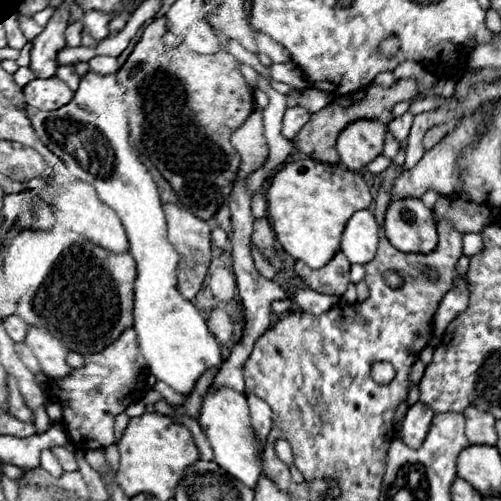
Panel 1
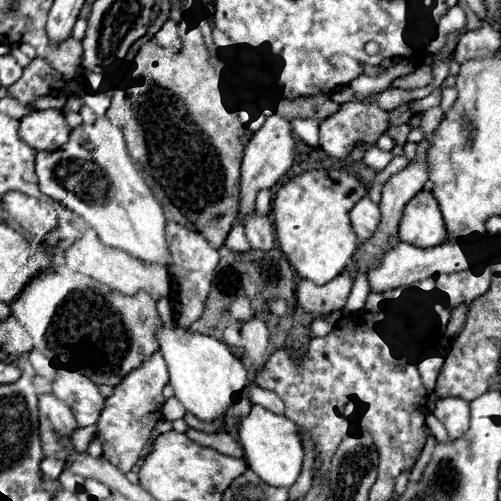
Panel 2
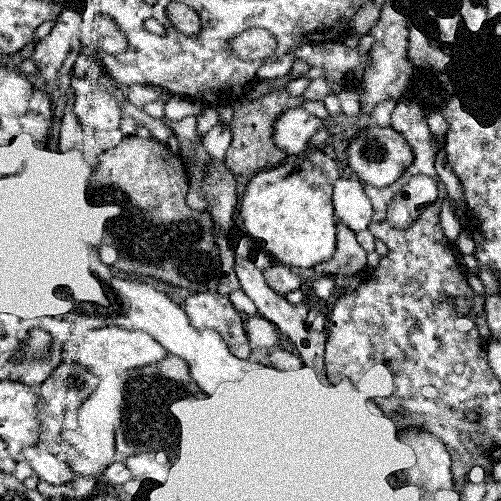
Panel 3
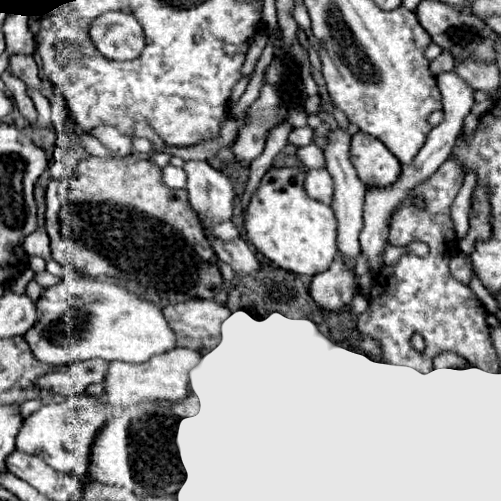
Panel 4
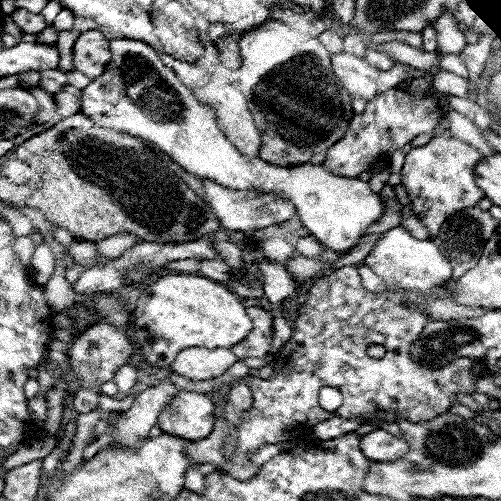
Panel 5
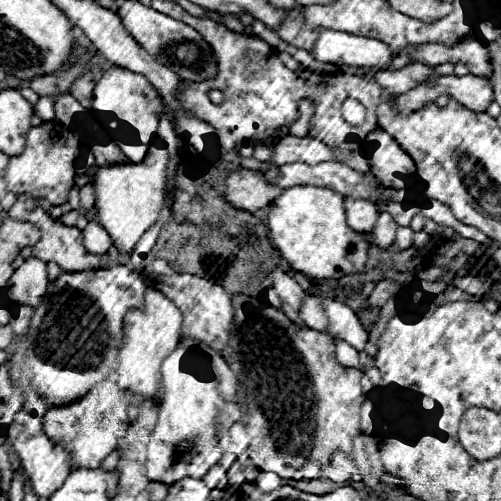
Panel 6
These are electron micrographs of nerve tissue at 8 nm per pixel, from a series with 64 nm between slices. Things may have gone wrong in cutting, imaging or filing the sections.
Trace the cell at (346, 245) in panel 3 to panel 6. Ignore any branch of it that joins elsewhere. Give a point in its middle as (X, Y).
(246, 189)

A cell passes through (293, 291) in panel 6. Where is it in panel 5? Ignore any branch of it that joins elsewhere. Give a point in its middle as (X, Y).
(216, 269)

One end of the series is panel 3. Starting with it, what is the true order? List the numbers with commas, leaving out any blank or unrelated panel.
3, 1, 5, 2, 4, 6

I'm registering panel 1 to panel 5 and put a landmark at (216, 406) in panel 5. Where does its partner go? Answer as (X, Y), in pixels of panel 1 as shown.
(402, 256)

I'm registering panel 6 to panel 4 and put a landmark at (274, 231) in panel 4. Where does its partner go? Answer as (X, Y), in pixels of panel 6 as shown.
(308, 253)

